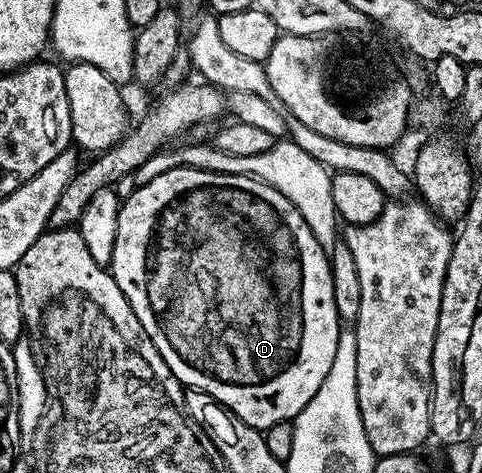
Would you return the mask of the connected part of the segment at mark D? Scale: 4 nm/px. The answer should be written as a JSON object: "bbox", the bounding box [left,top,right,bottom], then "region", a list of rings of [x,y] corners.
{"bbox":[110,168,342,430],"region":[[[175,168],[166,170],[166,174],[158,174],[158,178],[148,184],[139,185],[121,203],[110,271],[122,294],[126,294],[138,322],[142,322],[142,330],[146,330],[158,354],[162,354],[166,366],[170,366],[172,377],[179,380],[185,389],[211,396],[251,428],[266,430],[275,424],[295,421],[296,415],[308,405],[310,398],[314,398],[318,386],[322,386],[326,374],[330,374],[330,366],[334,366],[342,321],[334,306],[332,269],[328,266],[328,258],[329,253],[318,242],[318,238],[310,234],[310,226],[306,226],[297,208],[263,180],[257,180],[254,176],[235,176],[197,168]]]}

